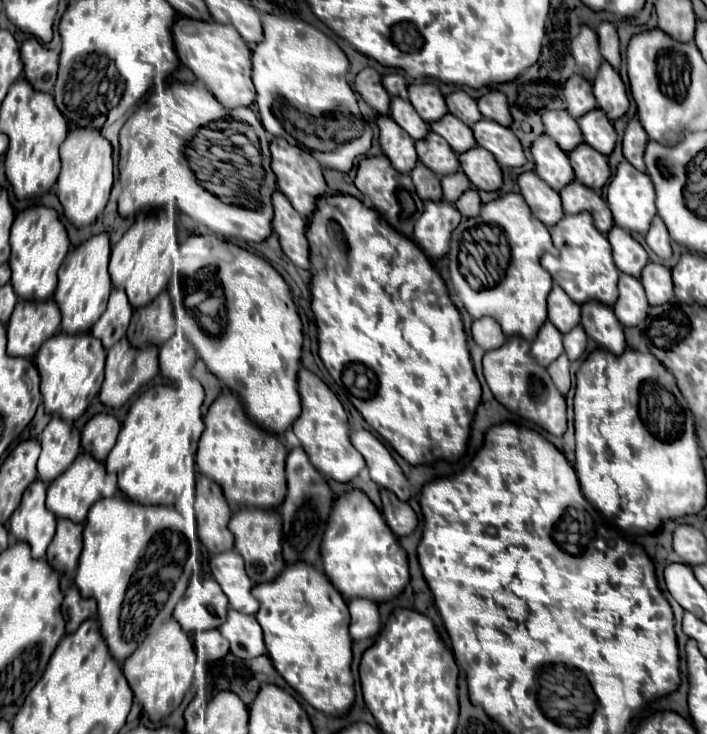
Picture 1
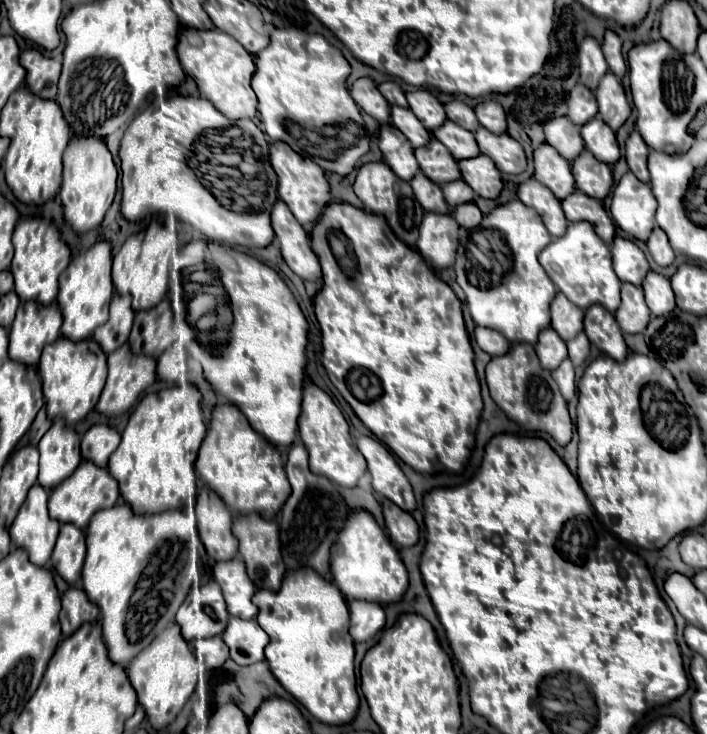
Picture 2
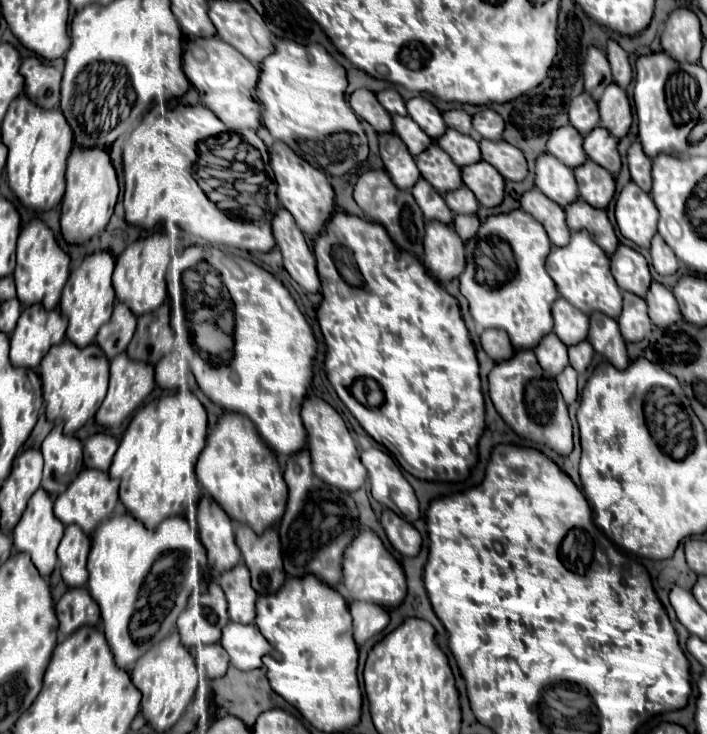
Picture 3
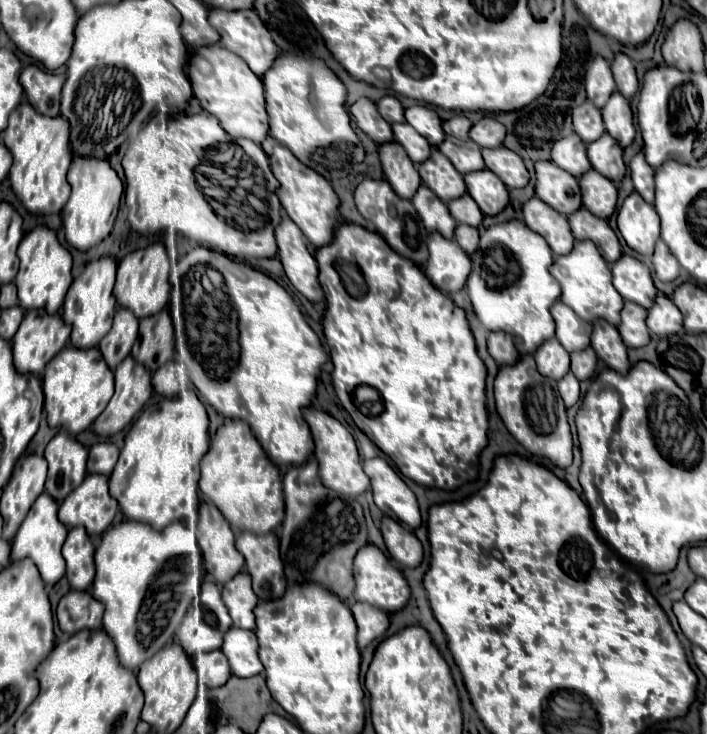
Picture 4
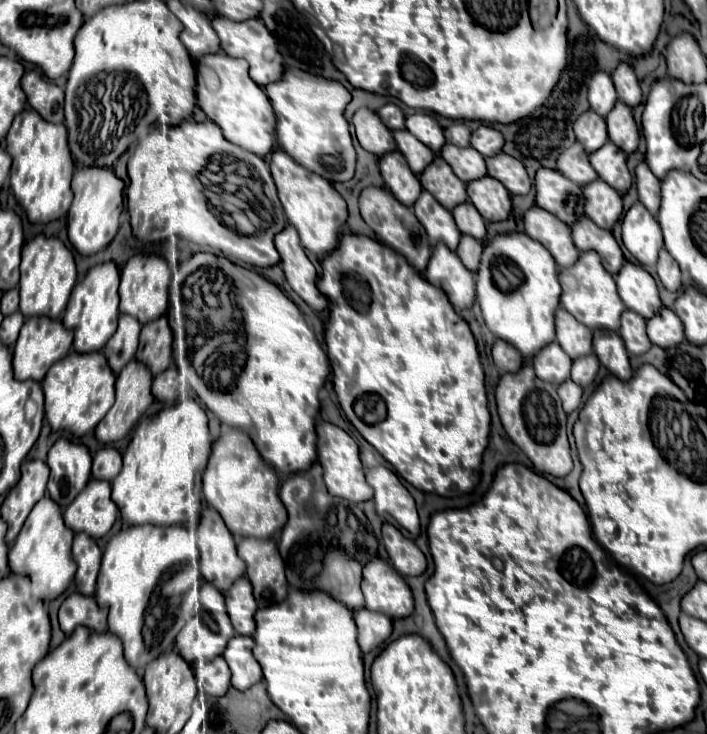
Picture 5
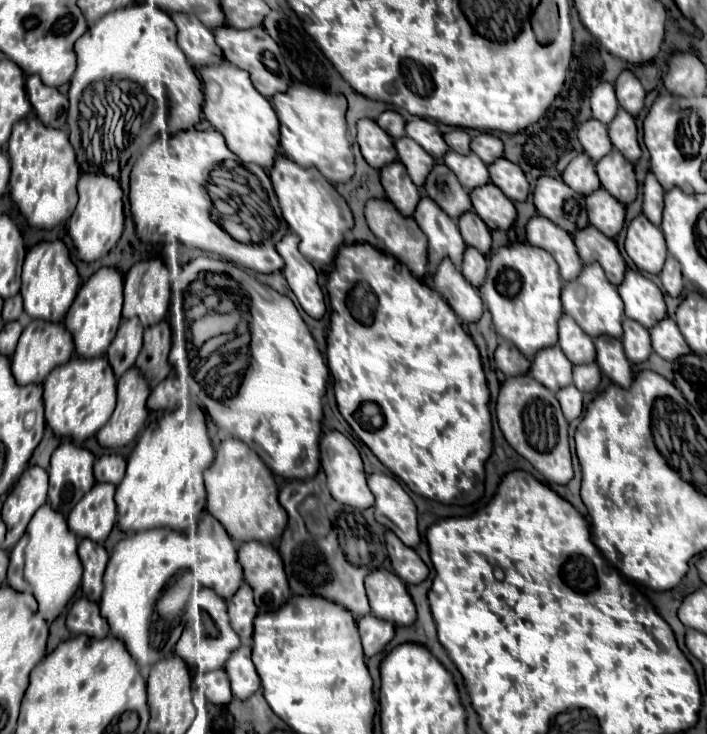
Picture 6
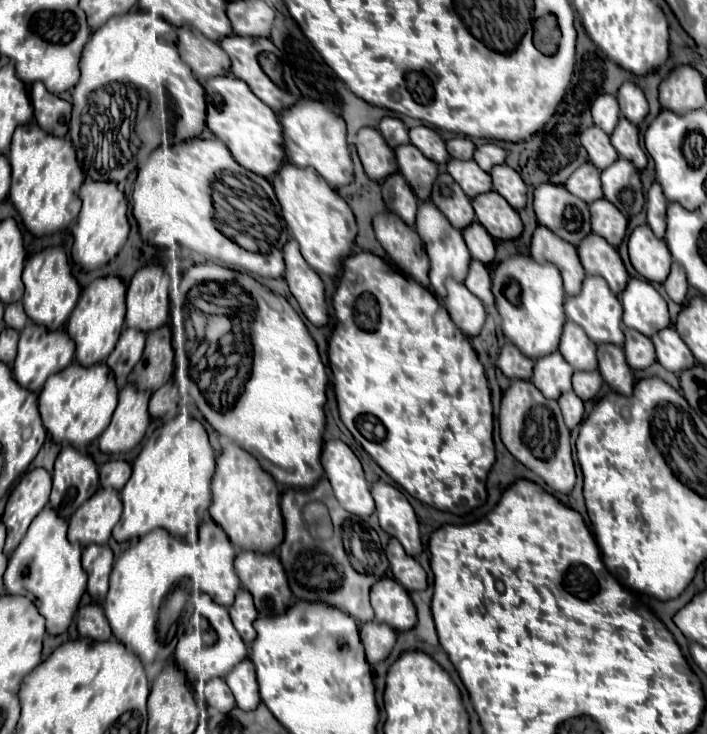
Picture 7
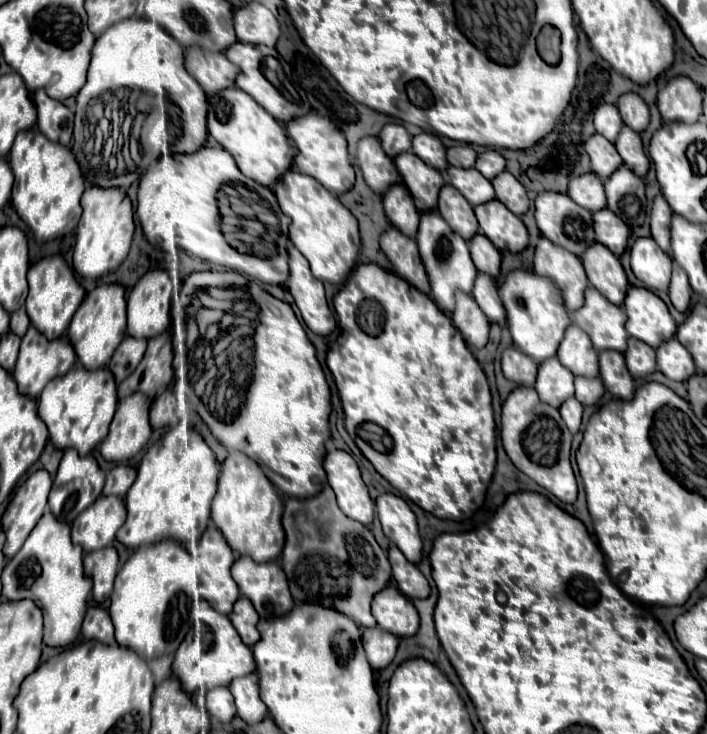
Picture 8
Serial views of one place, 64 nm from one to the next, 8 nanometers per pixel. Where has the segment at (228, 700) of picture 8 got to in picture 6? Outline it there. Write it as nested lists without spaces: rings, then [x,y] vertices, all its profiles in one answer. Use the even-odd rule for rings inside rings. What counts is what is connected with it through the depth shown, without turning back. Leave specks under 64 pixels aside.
[[[224,668],[212,670],[212,672],[196,672],[196,686],[206,694],[206,698],[214,704],[228,704],[232,700],[230,680]]]

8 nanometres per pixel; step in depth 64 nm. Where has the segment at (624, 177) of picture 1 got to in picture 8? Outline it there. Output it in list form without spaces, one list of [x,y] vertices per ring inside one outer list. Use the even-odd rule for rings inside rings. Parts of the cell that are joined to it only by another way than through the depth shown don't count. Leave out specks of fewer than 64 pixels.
[[[640,236],[630,248],[630,262],[636,278],[650,290],[668,290],[672,258],[654,242],[652,236]]]

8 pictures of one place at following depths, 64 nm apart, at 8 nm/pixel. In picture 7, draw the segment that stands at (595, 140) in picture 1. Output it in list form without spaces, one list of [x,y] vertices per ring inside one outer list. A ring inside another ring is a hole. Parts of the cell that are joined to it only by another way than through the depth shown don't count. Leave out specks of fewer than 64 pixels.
[[[616,158],[610,166],[606,166],[602,172],[602,188],[604,196],[616,204],[626,216],[638,214],[644,206],[644,192],[640,184],[638,170],[630,160]]]

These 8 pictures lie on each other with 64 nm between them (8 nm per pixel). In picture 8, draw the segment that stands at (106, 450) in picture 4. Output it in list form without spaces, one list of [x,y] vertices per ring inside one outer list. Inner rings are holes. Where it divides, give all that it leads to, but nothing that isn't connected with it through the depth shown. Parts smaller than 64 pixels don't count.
[[[116,464],[112,470],[106,472],[106,482],[104,482],[104,494],[114,494],[114,496],[124,496],[128,488],[132,486],[132,480],[136,478],[136,470],[132,466]]]

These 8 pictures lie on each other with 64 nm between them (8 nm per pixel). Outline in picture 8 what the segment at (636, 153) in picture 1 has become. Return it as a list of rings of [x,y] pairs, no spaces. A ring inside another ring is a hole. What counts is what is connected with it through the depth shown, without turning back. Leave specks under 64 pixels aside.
[[[658,194],[650,210],[650,232],[658,242],[658,246],[664,248],[664,252],[668,254],[672,252],[670,250],[670,216],[672,216],[672,208],[668,208],[668,202],[664,200],[664,196]]]

